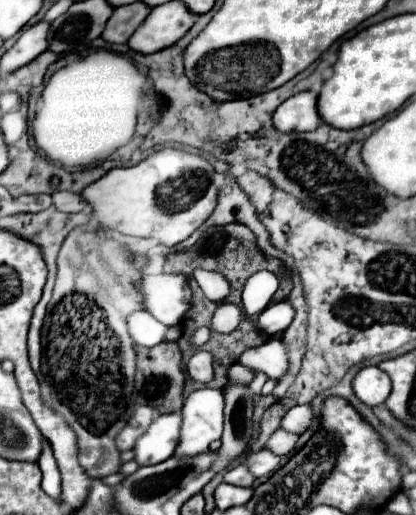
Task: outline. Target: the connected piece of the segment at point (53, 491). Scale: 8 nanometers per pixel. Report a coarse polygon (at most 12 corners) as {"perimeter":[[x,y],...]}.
{"perimeter":[[46,439],[38,465],[41,488],[52,498],[61,494],[61,477]]}

